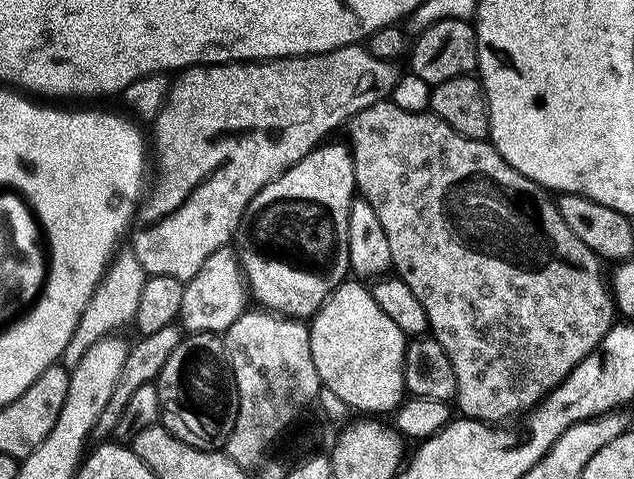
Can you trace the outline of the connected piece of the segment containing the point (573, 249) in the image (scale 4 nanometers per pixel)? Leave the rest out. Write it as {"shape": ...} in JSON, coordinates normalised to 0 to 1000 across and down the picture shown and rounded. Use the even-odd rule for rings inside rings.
{"shape":[[[618,211],[598,215],[565,236],[554,253],[552,271],[563,401],[590,432],[618,514],[623,572],[636,591],[647,595],[647,612],[653,612],[666,645],[672,645],[680,706],[688,708],[697,729],[703,729],[703,745],[710,745],[710,762],[716,762],[716,779],[722,787],[722,820],[716,841],[722,858],[726,848],[724,864],[733,875],[795,887],[800,875],[812,866],[826,871],[844,858],[872,816],[894,795],[912,762],[918,762],[918,754],[924,754],[924,745],[945,733],[953,706],[975,672],[972,626],[961,593],[959,599],[953,593],[954,551],[893,470],[879,432],[879,418],[860,392],[809,353],[782,317],[774,296],[729,286],[729,278],[716,278],[716,269],[710,269],[710,261],[703,261],[703,253],[688,240],[637,234]]]}

